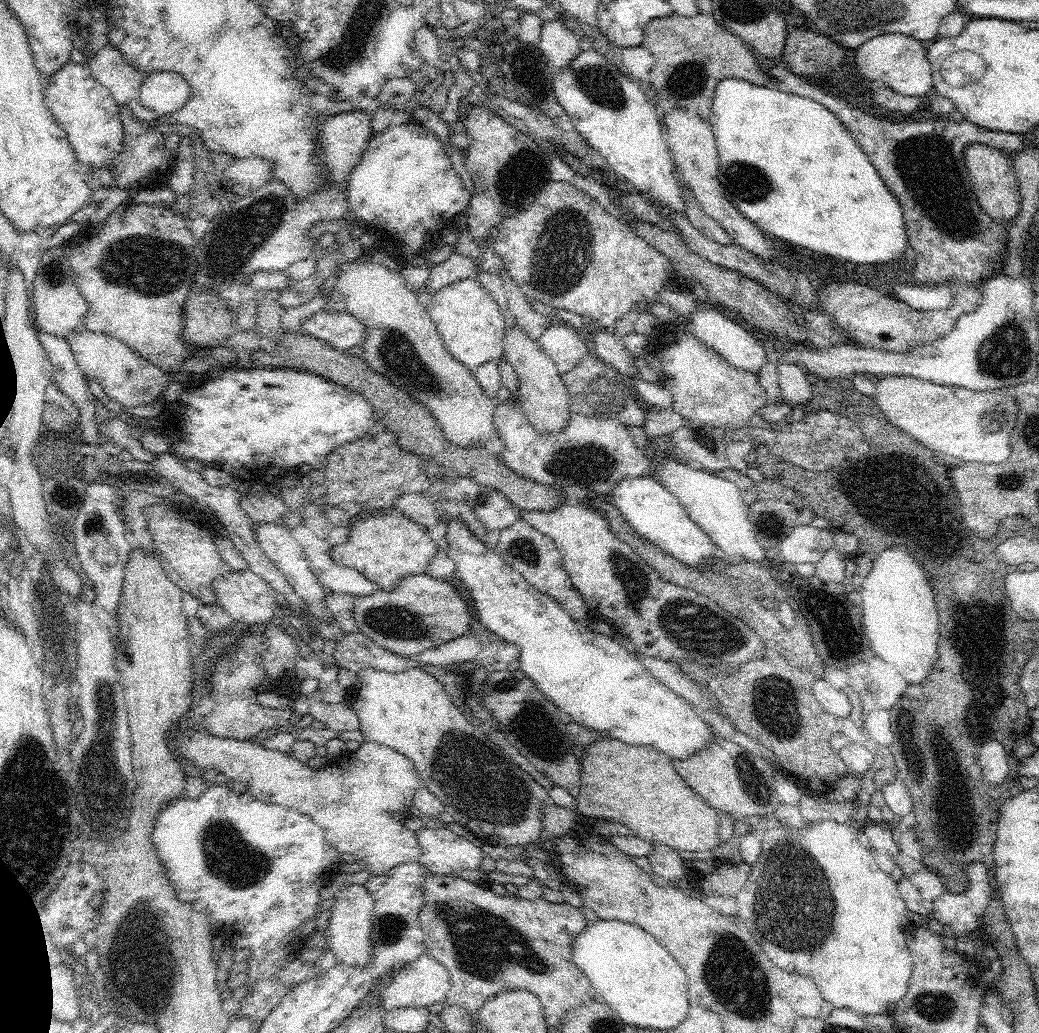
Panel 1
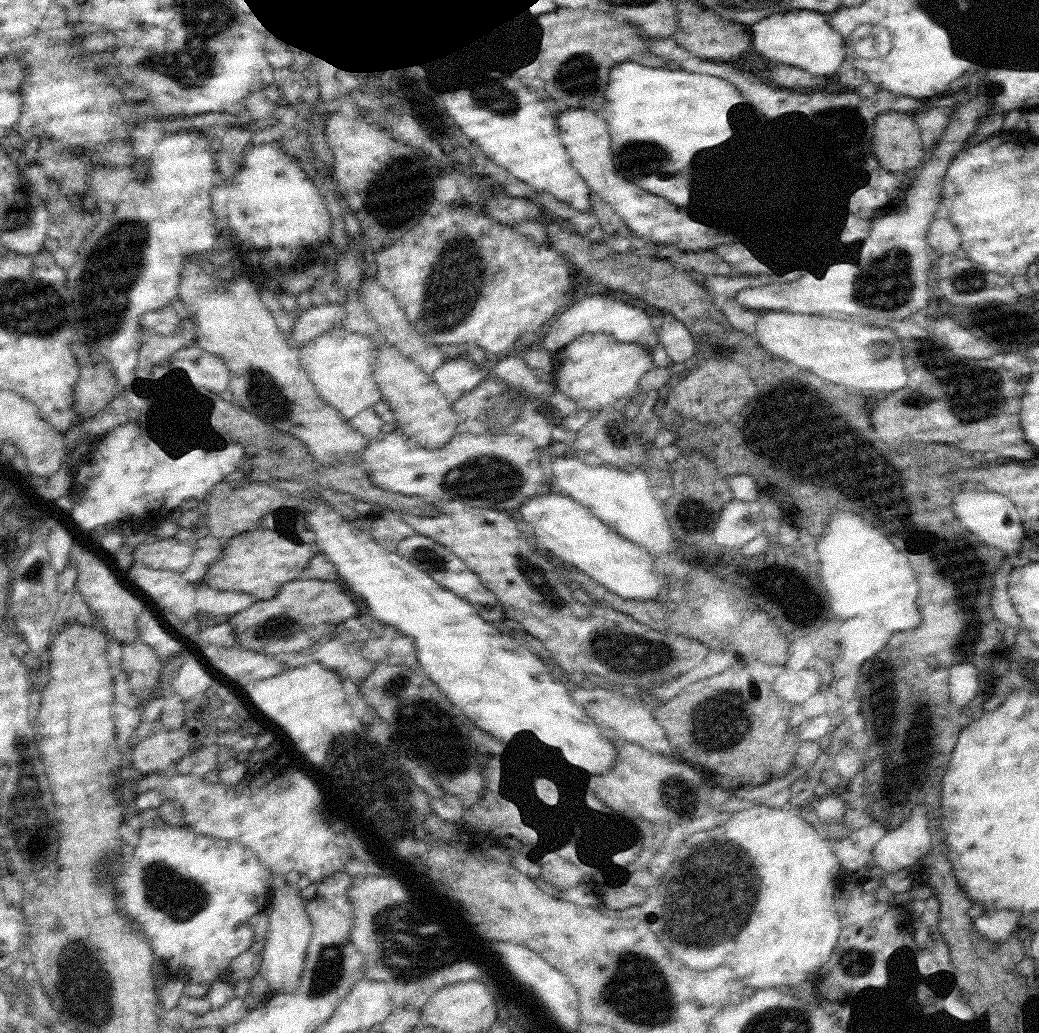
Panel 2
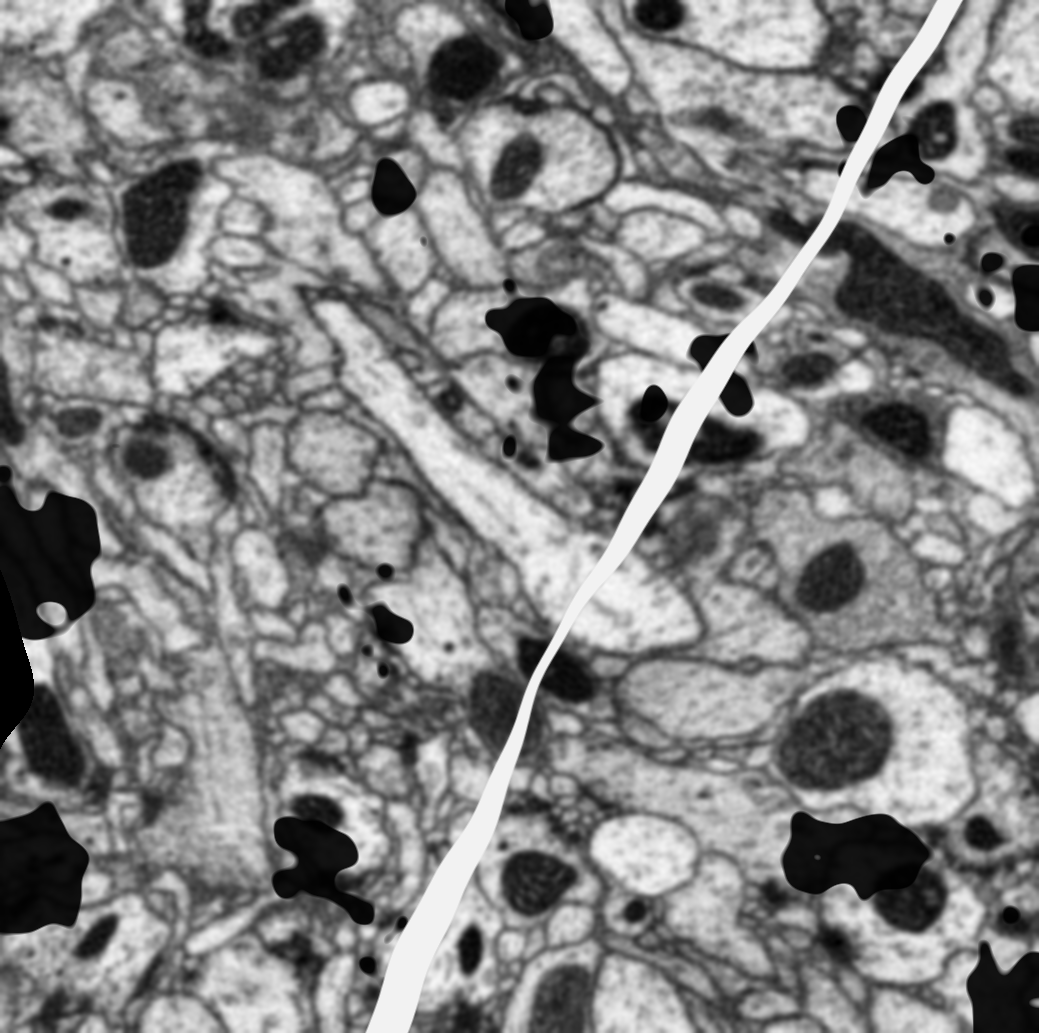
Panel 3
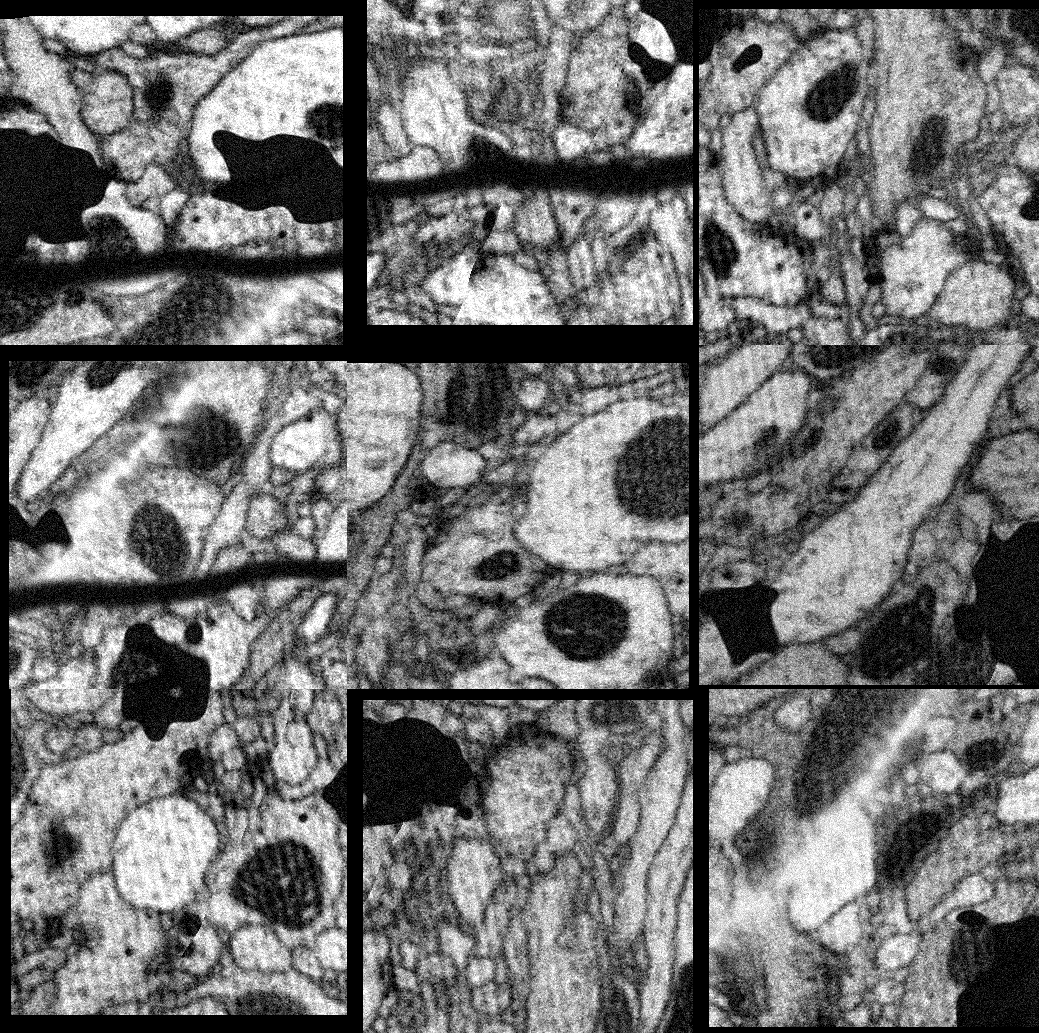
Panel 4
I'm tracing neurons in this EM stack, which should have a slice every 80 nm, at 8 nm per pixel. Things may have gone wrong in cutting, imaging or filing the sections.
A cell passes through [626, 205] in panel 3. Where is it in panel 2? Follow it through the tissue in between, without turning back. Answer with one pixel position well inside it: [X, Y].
[594, 313]

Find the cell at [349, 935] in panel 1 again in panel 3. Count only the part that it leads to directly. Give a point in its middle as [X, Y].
[412, 857]

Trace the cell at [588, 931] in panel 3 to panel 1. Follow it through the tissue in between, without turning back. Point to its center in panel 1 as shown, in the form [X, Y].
[516, 1022]

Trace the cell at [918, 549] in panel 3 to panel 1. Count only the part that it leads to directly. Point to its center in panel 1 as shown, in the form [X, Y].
[836, 702]

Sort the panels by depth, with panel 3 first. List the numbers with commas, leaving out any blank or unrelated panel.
3, 4, 2, 1

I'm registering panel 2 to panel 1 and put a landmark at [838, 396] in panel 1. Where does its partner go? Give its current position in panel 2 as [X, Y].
[722, 338]

